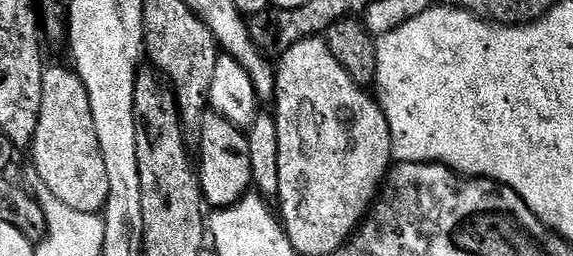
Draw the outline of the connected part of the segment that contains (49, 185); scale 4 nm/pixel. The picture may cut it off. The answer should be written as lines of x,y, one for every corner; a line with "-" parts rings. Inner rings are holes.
45,66
42,77
42,109
38,129
32,138
30,154
32,154
32,163
36,166
36,175
44,182
41,183
43,190
54,193
58,201
70,205
70,209
78,209
78,213
95,215
103,212
104,204
108,201
106,165
98,145
98,133
94,133
90,97
75,70
68,68
67,71
64,67

